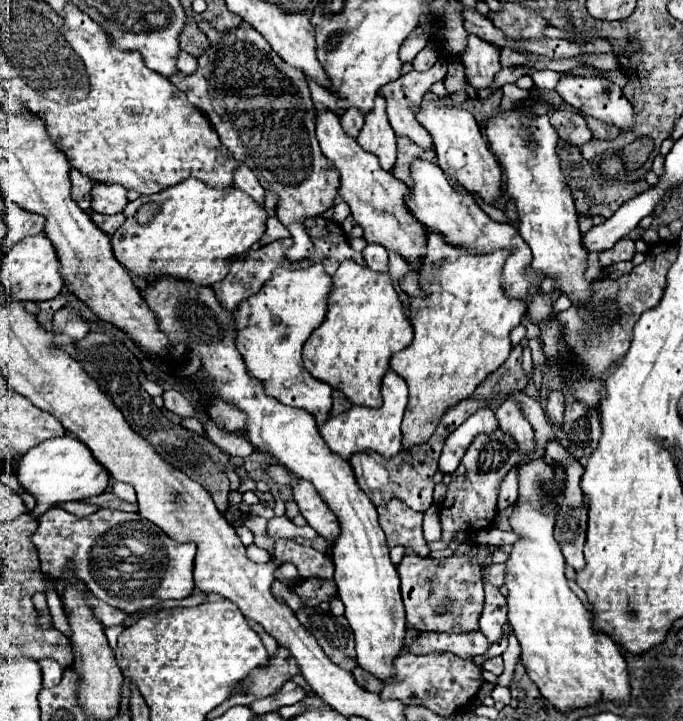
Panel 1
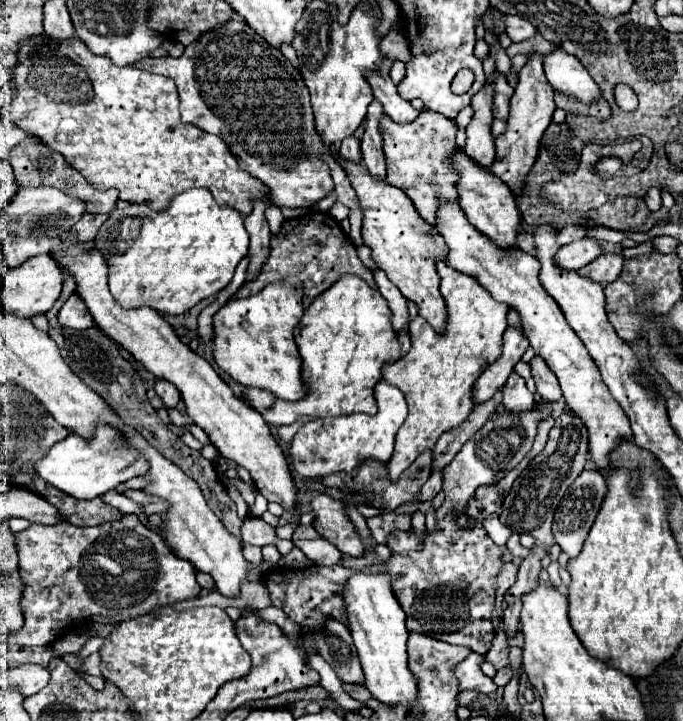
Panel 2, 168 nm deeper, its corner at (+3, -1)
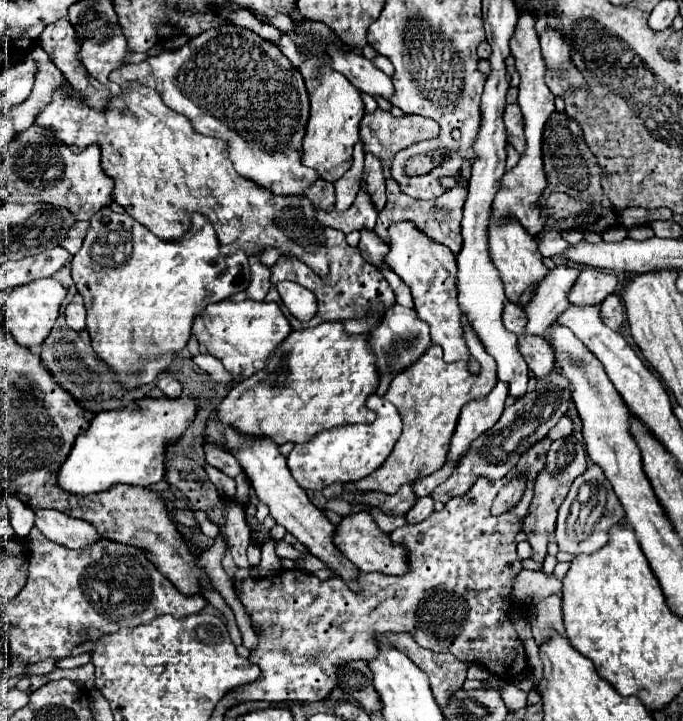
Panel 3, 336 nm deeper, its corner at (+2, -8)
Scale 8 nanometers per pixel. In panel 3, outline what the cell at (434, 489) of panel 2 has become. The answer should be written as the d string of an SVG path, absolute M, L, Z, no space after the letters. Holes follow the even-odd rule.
M420 497L416 501L416 505L406 513L406 519L408 523L420 523L424 521L426 517L430 517L430 513L434 513L434 499L432 497Z

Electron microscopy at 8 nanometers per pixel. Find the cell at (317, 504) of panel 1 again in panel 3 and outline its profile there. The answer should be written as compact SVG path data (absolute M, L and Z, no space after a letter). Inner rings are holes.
M358 511L358 513L350 513L350 515L342 517L342 521L336 525L334 543L364 573L380 571L386 575L402 575L408 569L406 551L398 545L392 545L390 535L380 531L378 525L374 523L374 519L370 517L370 513L366 513L366 511Z

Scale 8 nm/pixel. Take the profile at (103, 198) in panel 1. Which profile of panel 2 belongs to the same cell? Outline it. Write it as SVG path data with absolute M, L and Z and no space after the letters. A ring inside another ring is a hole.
M23 140L23 142L15 144L9 152L9 162L13 166L17 186L21 186L21 188L55 186L55 188L63 190L65 194L83 200L87 206L87 212L91 212L91 214L109 214L109 210L115 208L115 202L119 198L117 190L97 190L95 186L91 186L79 170L75 170L65 158L61 158L59 152L49 150L49 146L41 140Z

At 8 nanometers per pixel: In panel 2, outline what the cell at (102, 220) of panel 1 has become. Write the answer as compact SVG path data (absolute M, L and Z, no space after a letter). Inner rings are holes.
M85 212L83 216L81 216L81 220L71 228L73 232L73 236L75 236L75 240L77 242L93 242L93 238L97 236L97 230L99 230L99 226L101 226L101 222L105 222L105 216L107 214L89 214L89 212Z

